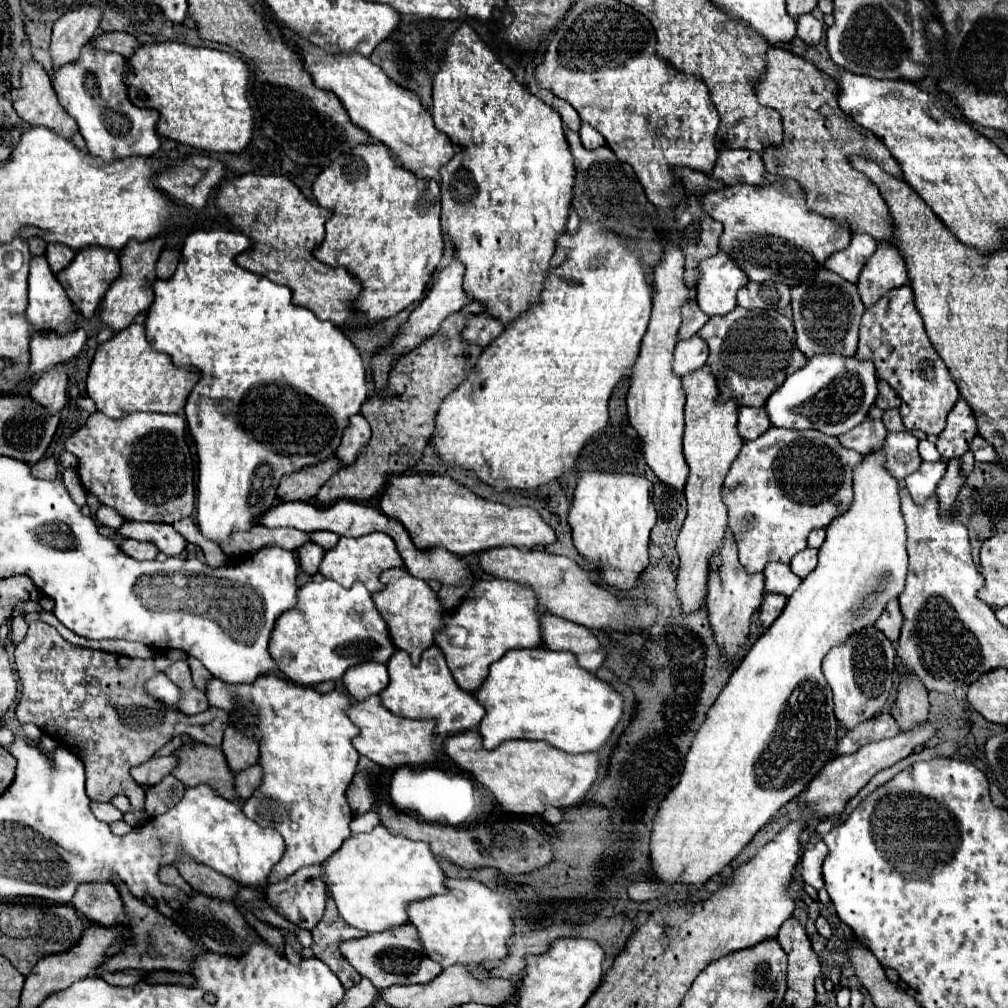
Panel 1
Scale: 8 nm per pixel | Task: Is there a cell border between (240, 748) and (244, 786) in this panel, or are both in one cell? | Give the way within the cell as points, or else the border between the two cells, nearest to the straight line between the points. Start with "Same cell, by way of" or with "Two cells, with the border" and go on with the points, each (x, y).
Two cells, with the border (235, 773), (242, 772), (243, 770), (246, 770), (247, 768), (250, 768), (251, 766), (254, 766), (256, 763), (258, 763)

